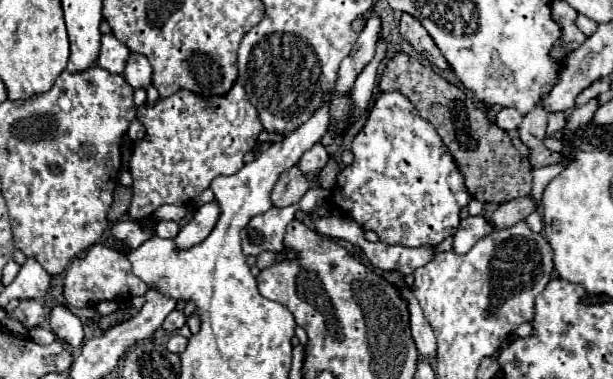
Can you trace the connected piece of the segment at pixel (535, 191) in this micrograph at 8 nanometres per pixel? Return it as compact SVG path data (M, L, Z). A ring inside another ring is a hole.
M562 162L562 164L556 164L556 166L546 166L546 168L538 168L538 170L534 170L534 184L532 184L530 198L532 198L536 204L540 202L546 184L548 184L554 176L558 176L562 168L564 168L564 162Z

